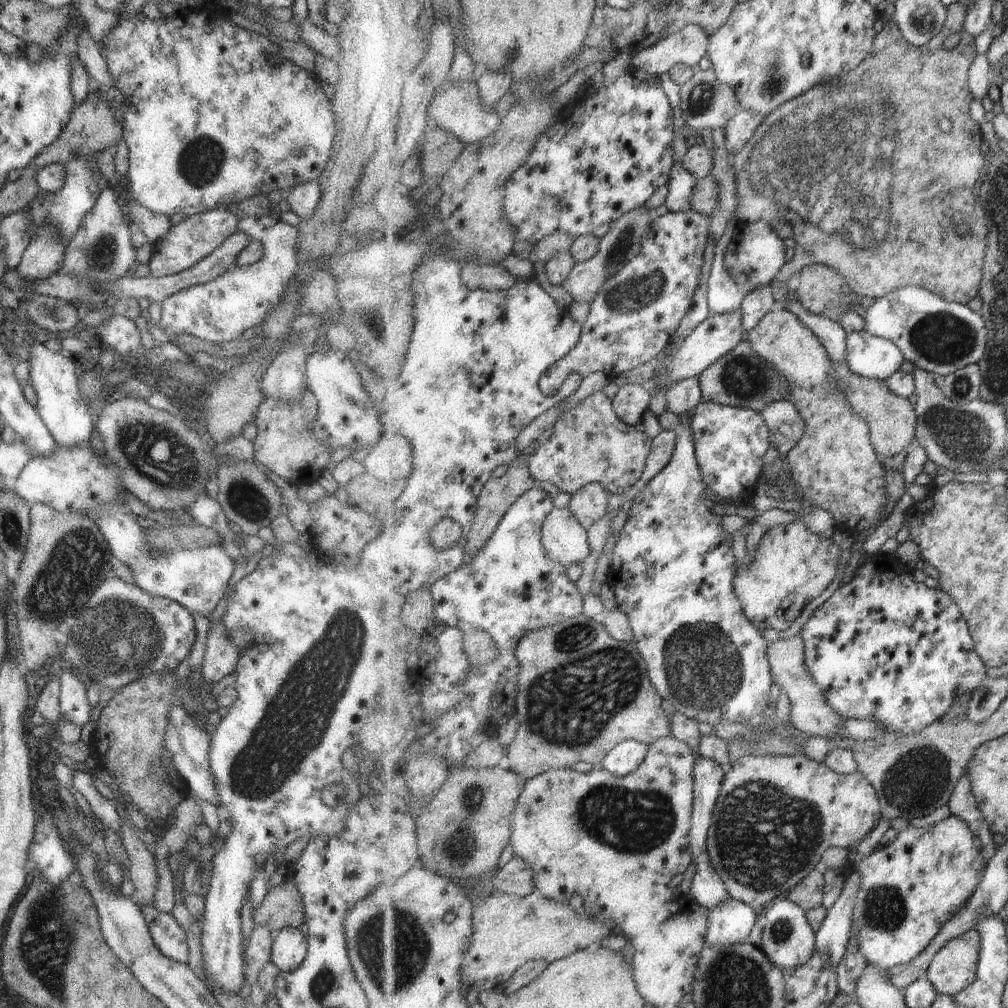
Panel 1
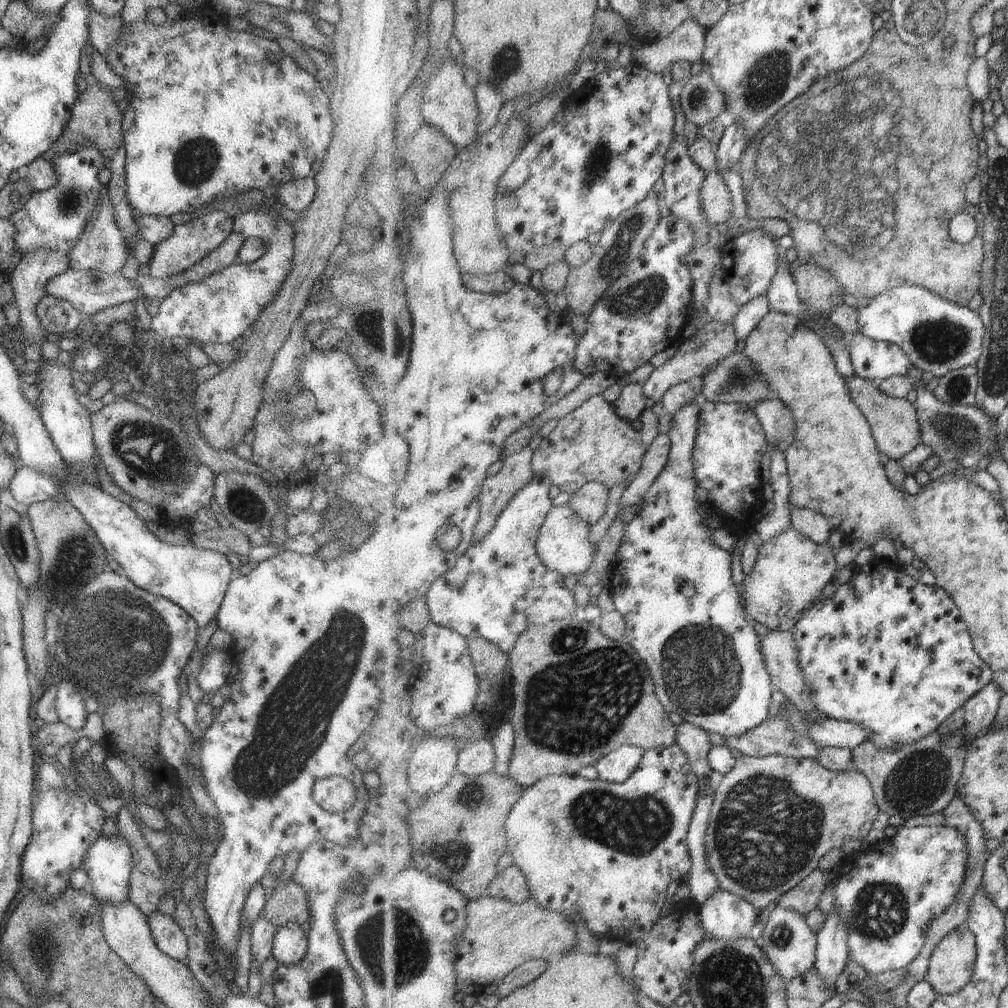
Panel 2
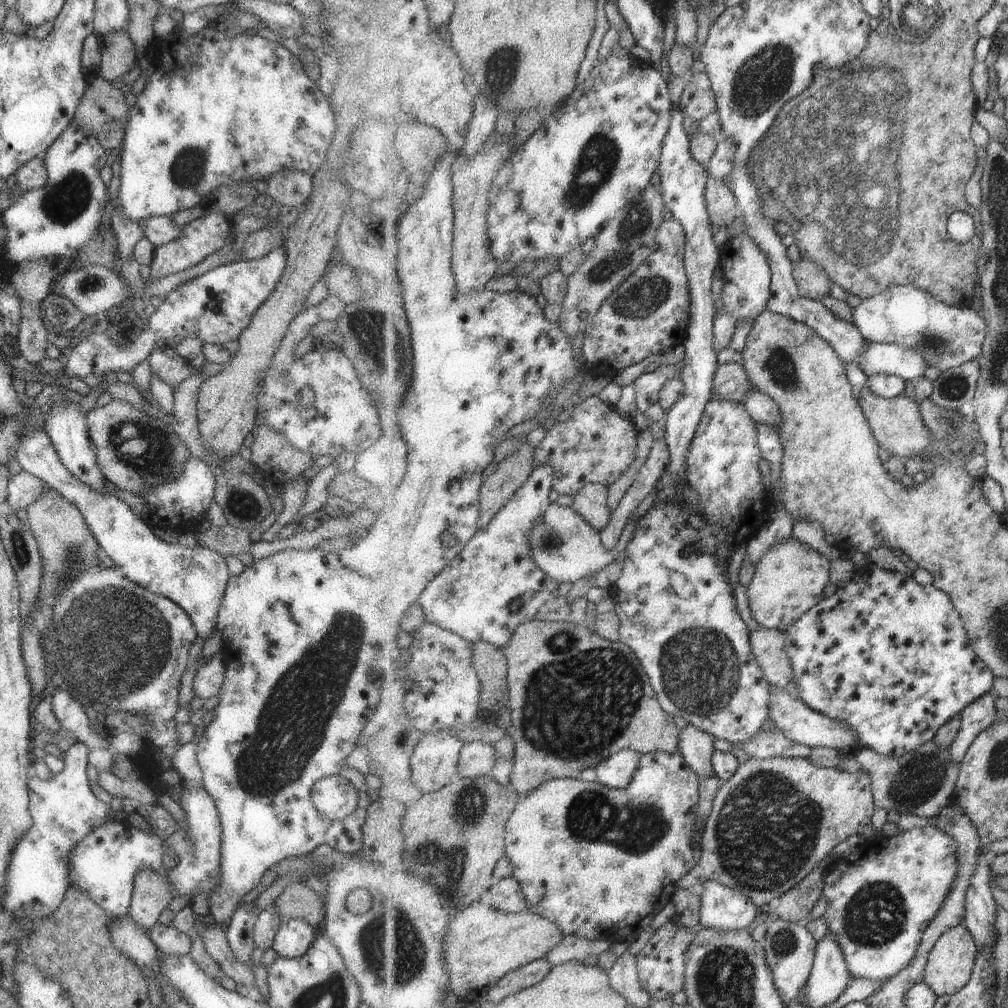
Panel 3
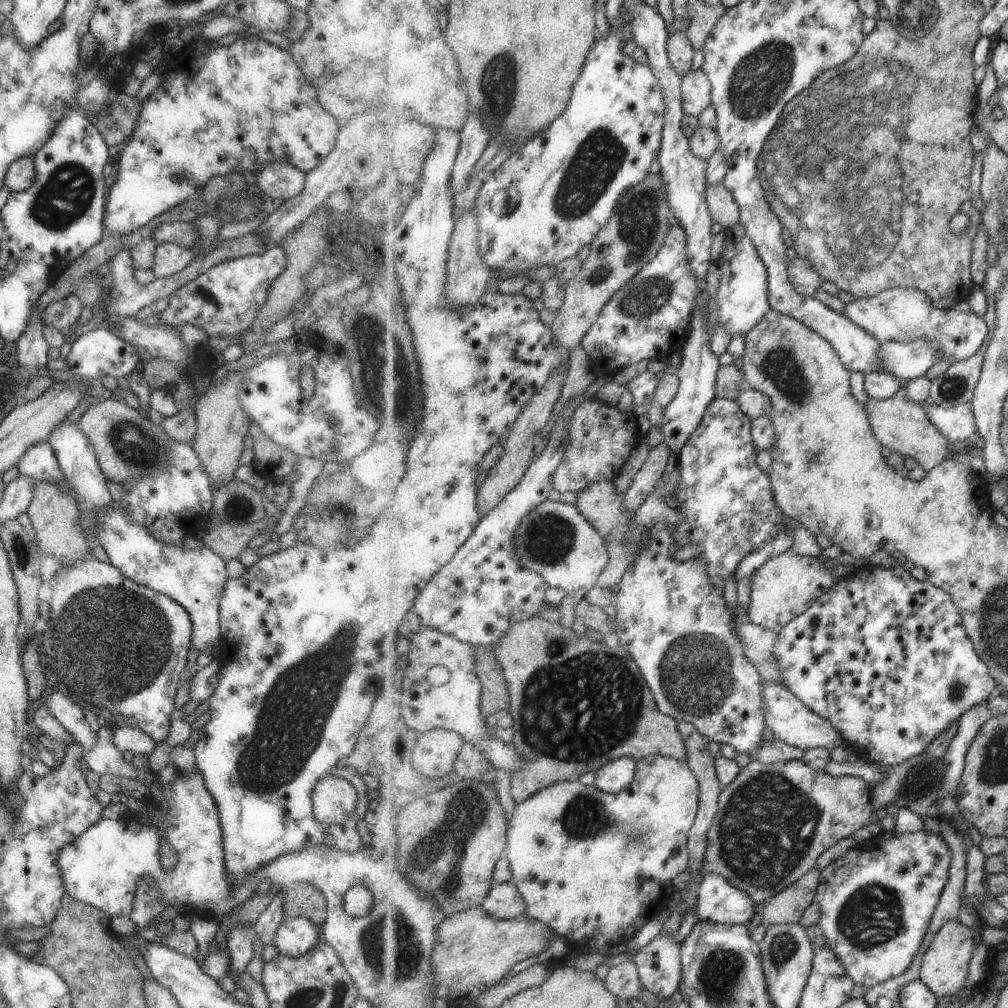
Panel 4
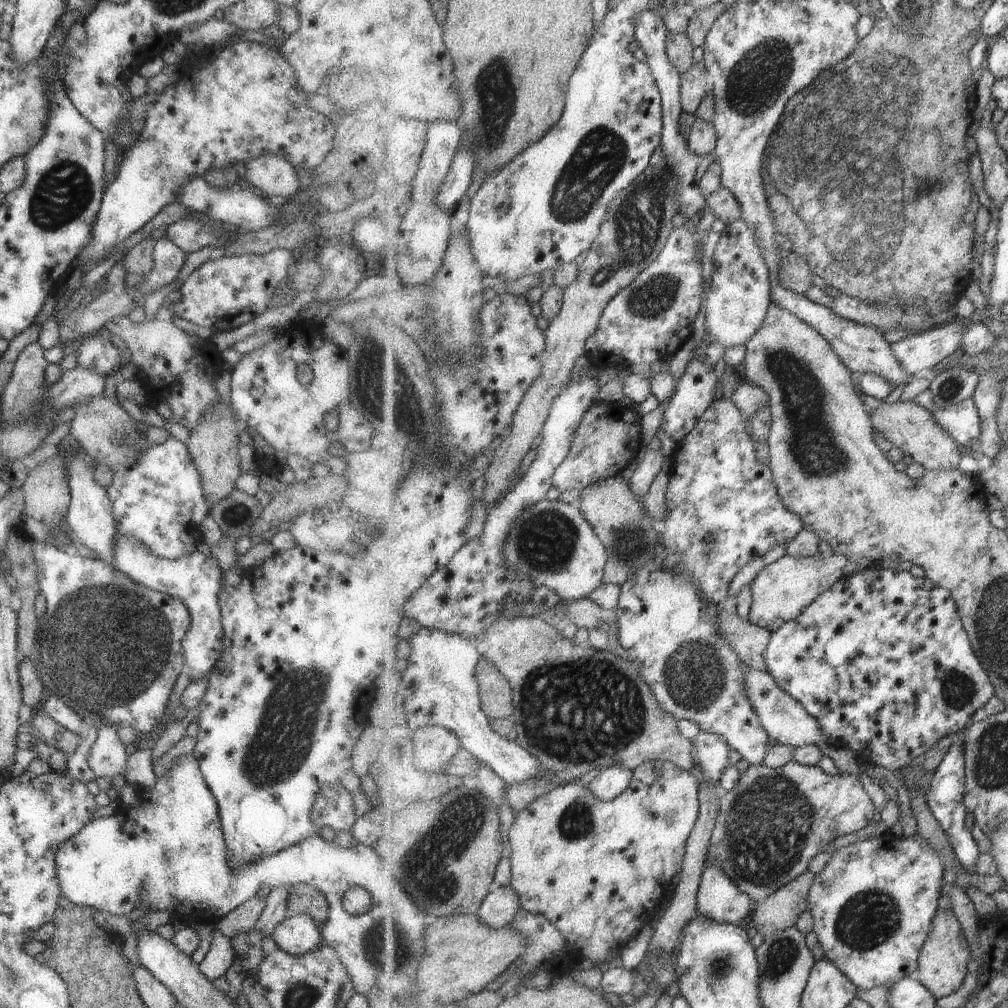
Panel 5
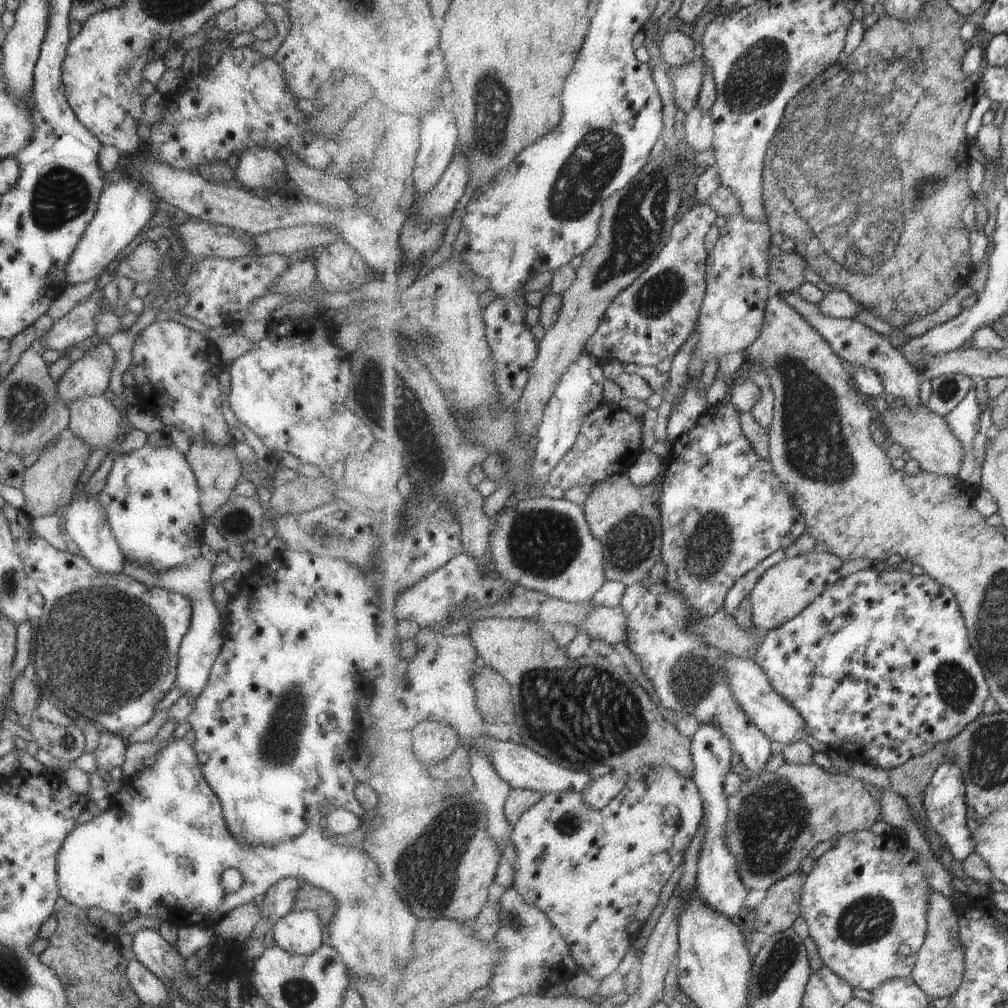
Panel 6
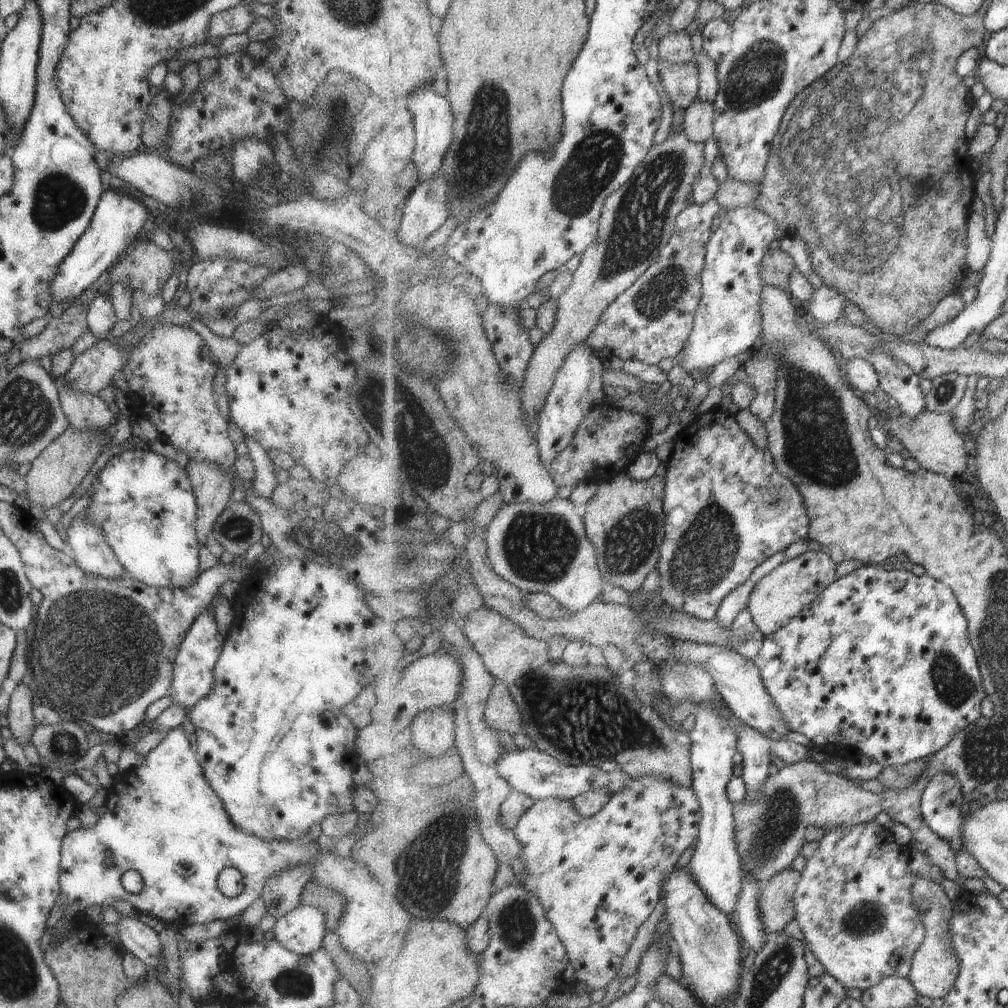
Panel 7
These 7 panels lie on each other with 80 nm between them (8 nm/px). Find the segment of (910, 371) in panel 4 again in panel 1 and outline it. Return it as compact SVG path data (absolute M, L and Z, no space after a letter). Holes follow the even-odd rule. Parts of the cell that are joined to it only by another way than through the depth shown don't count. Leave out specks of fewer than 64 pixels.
M867 330L848 333L847 340L846 362L855 374L862 377L885 382L906 360L895 343Z

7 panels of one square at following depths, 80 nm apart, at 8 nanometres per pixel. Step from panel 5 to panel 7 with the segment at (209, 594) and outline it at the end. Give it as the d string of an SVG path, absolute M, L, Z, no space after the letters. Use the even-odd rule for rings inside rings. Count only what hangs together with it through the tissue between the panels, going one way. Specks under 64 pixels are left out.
M207 607L199 611L193 623L189 625L187 632L183 635L183 640L179 645L176 657L174 658L172 681L168 688L171 696L171 704L178 704L188 710L202 696L205 696L211 687L214 687L213 667L222 649L224 637L215 627L214 616Z

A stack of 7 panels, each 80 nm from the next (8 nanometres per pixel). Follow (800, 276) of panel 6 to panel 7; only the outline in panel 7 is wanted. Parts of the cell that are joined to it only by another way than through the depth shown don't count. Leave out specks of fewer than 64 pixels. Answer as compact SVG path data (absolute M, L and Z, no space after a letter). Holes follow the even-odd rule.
M770 250L761 263L761 276L768 286L777 286L777 288L790 291L789 277L795 264L789 255L782 250Z

